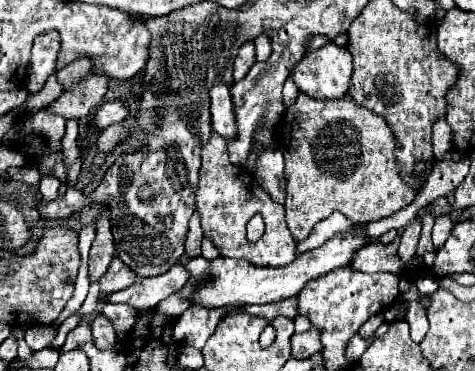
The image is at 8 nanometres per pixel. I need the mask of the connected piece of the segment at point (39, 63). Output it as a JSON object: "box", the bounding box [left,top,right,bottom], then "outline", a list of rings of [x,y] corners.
{"box":[26,31,60,93],"outline":[[[58,31],[40,33],[34,39],[32,57],[26,71],[26,87],[30,93],[38,93],[46,79],[56,71],[56,55],[60,49],[60,35]]]}

